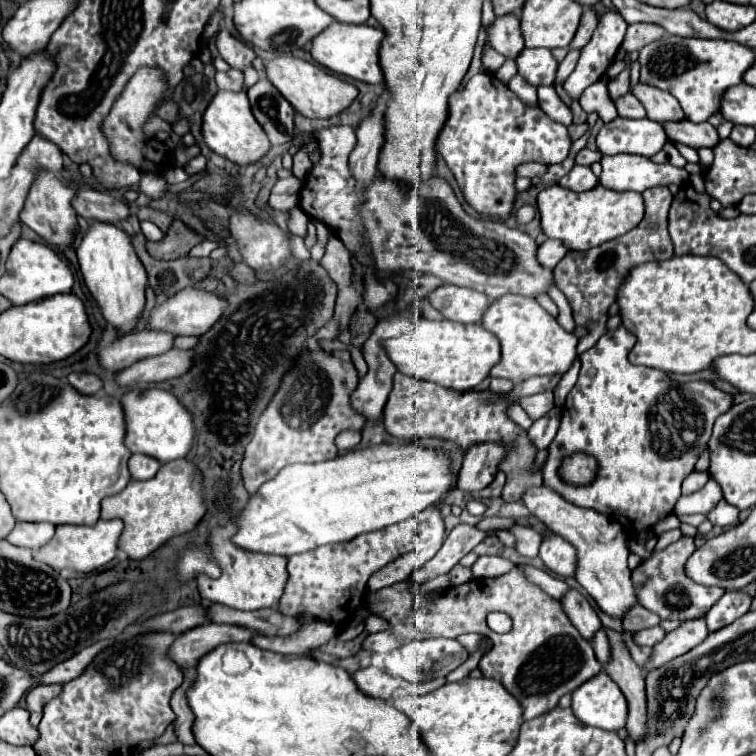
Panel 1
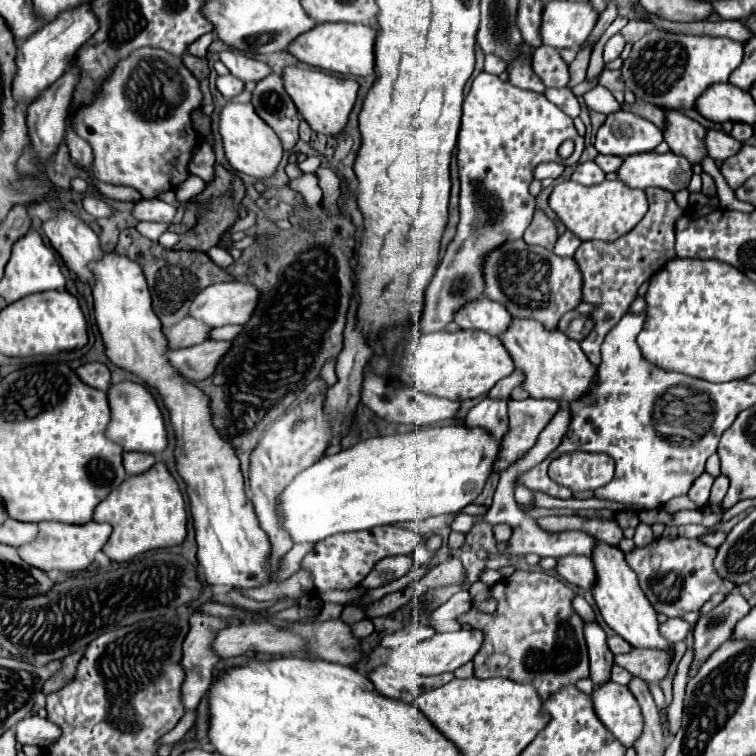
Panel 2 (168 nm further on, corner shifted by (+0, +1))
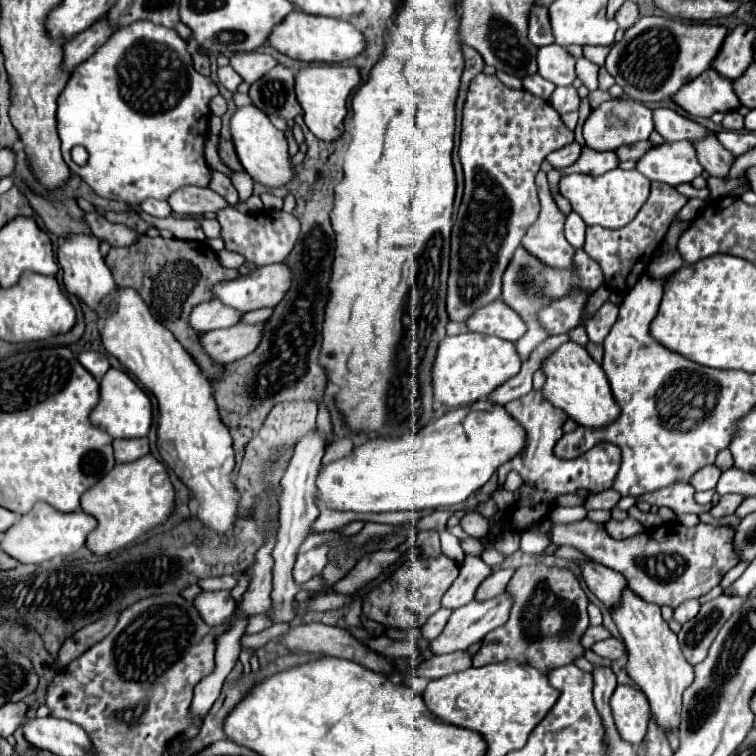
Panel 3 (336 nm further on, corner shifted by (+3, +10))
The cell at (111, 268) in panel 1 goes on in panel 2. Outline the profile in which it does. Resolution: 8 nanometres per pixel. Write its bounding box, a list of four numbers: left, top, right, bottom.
[92,253,270,589]

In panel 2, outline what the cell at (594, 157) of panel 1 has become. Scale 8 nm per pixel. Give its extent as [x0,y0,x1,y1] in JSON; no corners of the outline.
[594,155,624,173]

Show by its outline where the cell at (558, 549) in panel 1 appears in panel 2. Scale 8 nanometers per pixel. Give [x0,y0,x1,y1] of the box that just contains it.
[556,555,594,589]

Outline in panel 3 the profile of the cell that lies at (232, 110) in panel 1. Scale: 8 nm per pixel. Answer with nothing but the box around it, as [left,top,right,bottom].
[229,104,293,186]

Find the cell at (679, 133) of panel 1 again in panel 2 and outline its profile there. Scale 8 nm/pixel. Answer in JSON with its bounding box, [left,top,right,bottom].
[706,131,742,161]

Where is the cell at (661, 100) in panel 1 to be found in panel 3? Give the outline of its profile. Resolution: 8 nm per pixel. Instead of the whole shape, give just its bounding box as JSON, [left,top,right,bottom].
[693,132,735,178]

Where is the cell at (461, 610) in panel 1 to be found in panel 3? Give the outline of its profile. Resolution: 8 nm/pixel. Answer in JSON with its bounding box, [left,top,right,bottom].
[473,564,589,674]

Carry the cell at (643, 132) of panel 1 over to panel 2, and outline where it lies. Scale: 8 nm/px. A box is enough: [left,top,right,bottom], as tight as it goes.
[594,109,664,157]

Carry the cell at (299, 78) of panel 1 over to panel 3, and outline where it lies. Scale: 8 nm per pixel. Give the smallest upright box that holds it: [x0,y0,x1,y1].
[295,66,361,140]

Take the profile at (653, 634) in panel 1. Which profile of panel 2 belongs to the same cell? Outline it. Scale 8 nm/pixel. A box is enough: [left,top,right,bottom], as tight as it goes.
[660,617,692,643]

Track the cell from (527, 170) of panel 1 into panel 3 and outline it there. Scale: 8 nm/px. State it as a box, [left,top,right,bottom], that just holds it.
[547,142,581,170]

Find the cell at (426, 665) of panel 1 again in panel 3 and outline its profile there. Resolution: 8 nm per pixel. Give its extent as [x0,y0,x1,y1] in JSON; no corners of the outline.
[429,592,511,656]

